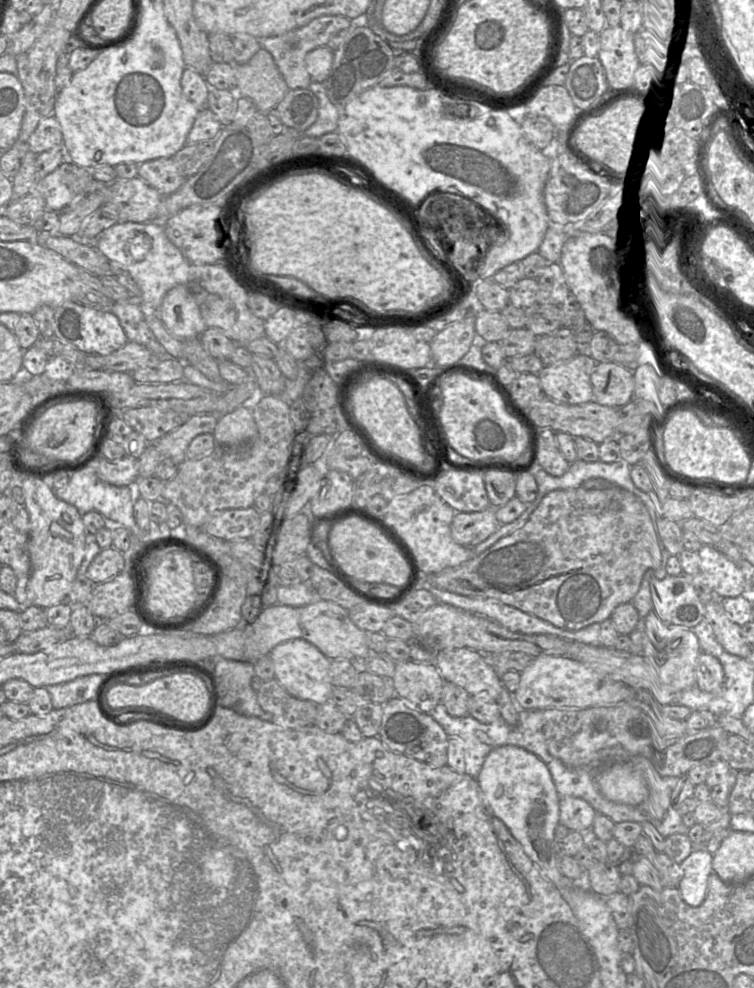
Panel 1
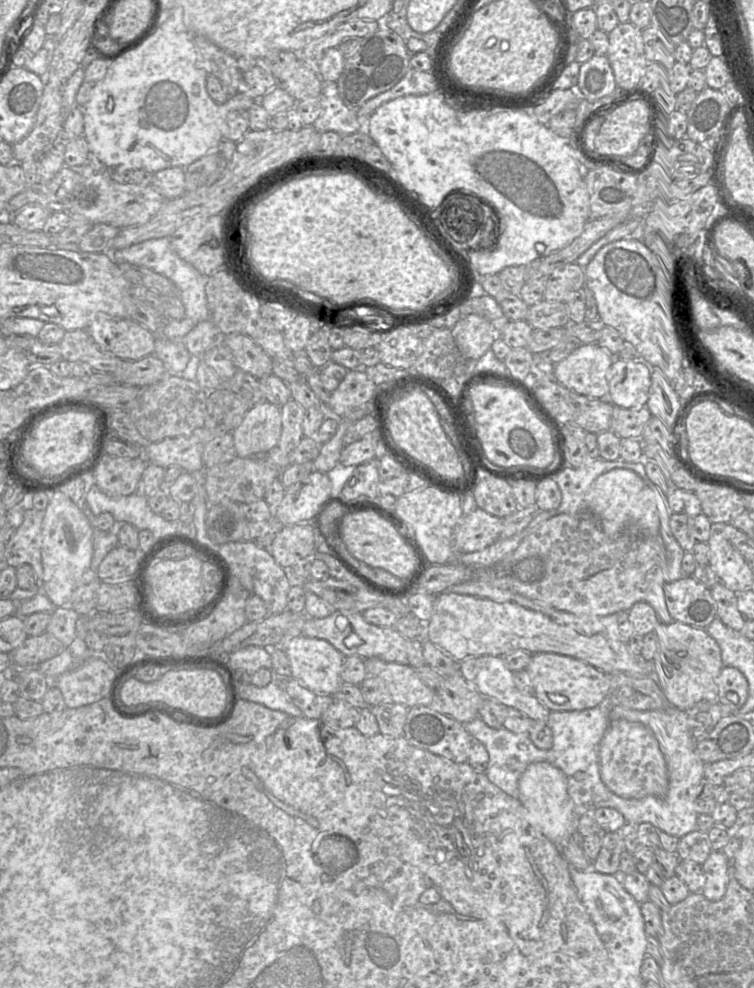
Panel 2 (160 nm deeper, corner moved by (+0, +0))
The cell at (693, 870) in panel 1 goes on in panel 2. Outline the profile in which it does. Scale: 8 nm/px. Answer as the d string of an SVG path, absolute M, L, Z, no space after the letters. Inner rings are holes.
M713 850L702 864L706 883L702 894L711 901L723 898L729 883L731 861L721 850Z

